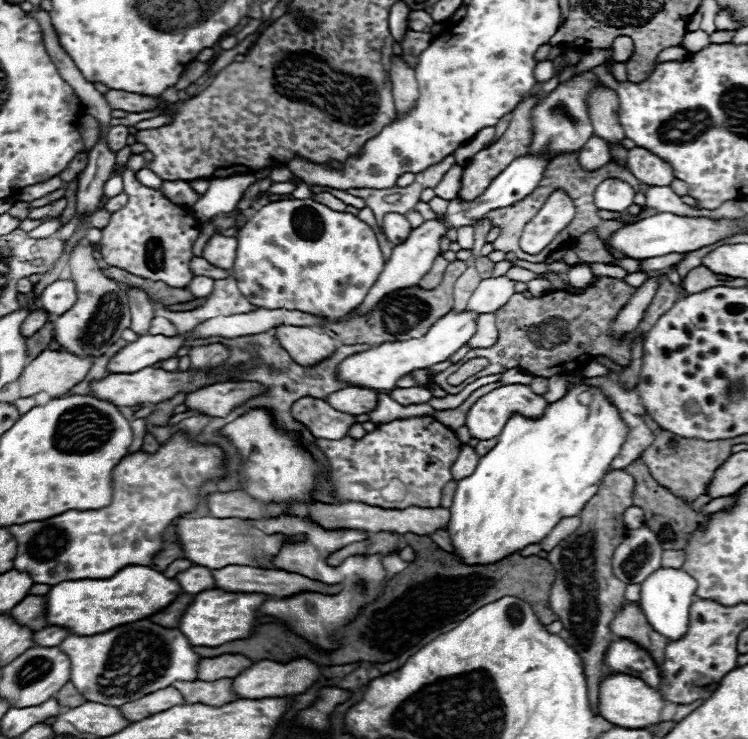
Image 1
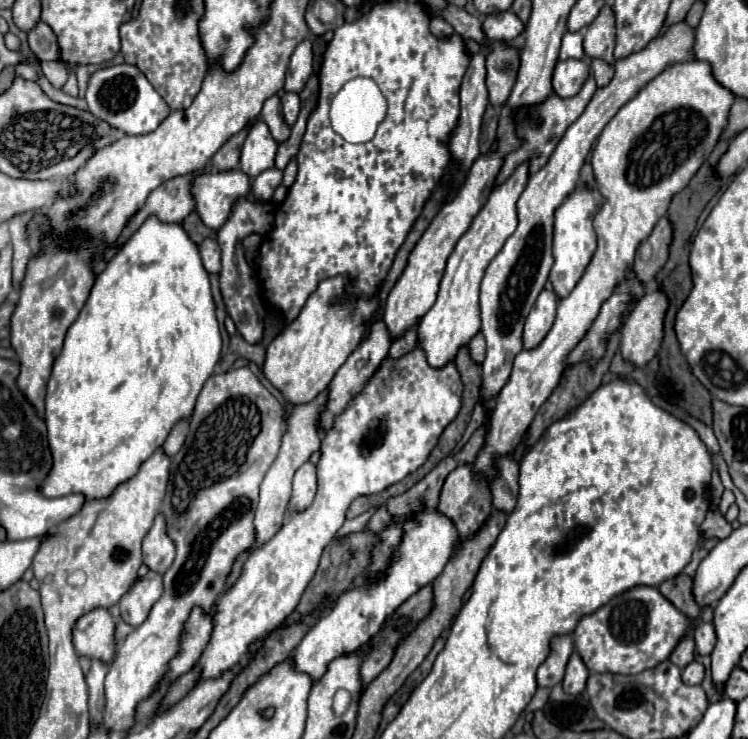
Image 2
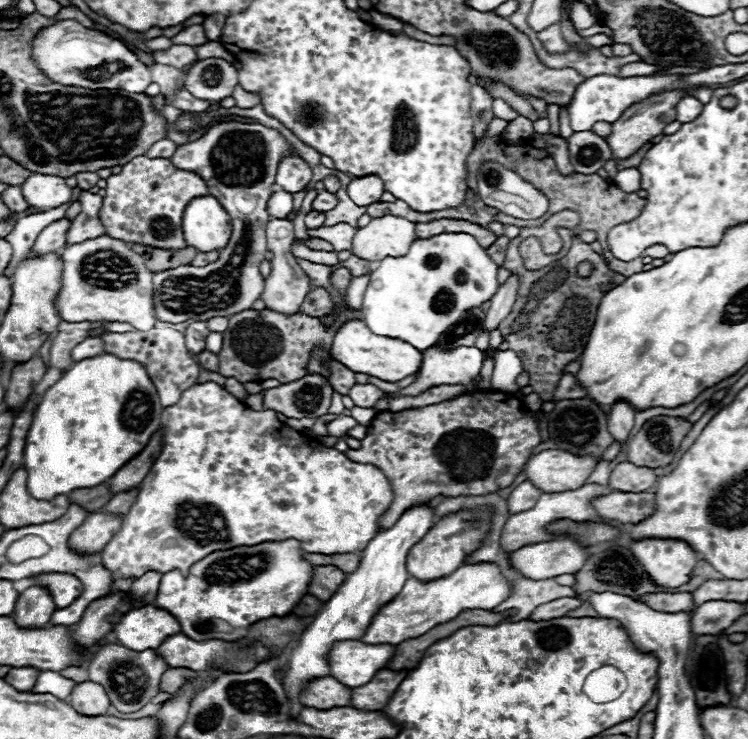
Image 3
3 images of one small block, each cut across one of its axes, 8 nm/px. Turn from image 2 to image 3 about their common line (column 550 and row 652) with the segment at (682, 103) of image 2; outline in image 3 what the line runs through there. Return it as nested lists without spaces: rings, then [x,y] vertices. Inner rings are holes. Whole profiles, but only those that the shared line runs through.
[[[358,640],[336,642],[328,652],[330,676],[340,680],[342,684],[348,684],[350,688],[362,686],[386,666],[394,650],[396,646],[388,644],[372,646]]]

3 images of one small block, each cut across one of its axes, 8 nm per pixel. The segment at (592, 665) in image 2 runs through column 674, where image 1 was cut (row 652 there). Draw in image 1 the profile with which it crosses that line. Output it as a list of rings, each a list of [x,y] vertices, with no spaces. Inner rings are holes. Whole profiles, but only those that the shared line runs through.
[[[614,640],[606,652],[606,666],[612,672],[624,672],[644,680],[650,688],[658,688],[660,676],[654,660],[630,640]]]

